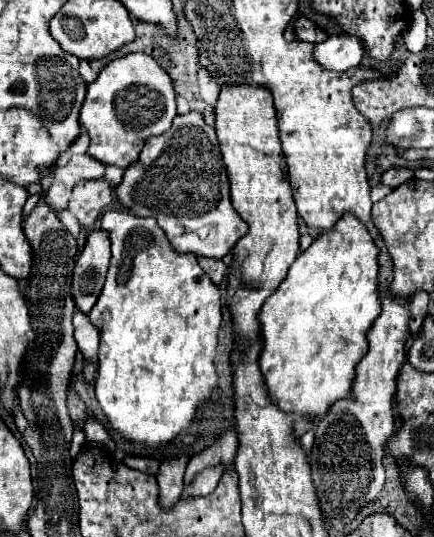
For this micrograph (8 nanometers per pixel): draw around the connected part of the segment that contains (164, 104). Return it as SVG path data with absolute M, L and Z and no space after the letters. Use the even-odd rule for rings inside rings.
M128 54L108 62L98 78L88 84L80 122L90 134L88 154L102 164L126 168L138 160L150 136L164 134L176 116L176 92L170 76L148 54Z

